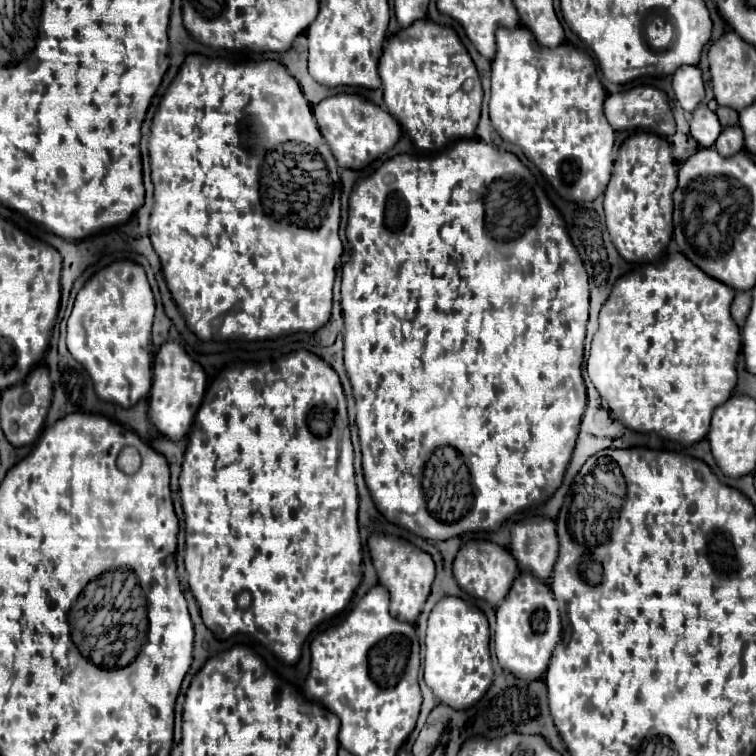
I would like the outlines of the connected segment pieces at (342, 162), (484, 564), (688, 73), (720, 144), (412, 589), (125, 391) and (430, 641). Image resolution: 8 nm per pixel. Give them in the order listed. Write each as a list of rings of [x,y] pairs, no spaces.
[[[337,94],[325,98],[317,106],[313,106],[313,114],[317,118],[323,138],[327,140],[341,168],[361,170],[369,166],[373,160],[391,150],[401,136],[401,126],[389,112],[385,112],[383,108],[369,100],[363,100],[357,94]]]
[[[469,540],[457,552],[457,558],[453,562],[453,576],[459,588],[465,590],[469,596],[487,600],[489,604],[497,604],[507,596],[517,576],[517,562],[507,548],[501,548],[487,540]]]
[[[681,66],[673,74],[673,92],[677,102],[685,112],[693,112],[697,104],[705,98],[705,86],[701,70],[697,66]]]
[[[731,126],[731,128],[723,128],[723,132],[719,134],[715,148],[721,156],[733,156],[737,152],[743,150],[743,130],[739,126]]]
[[[373,534],[367,542],[373,566],[379,576],[379,584],[383,584],[391,594],[391,616],[397,620],[415,624],[421,608],[429,596],[433,578],[435,578],[435,564],[433,558],[423,552],[421,548],[413,546],[407,540],[399,540],[395,536],[377,536]]]
[[[113,262],[99,270],[79,290],[67,322],[67,348],[89,372],[101,400],[123,408],[135,406],[151,390],[151,324],[155,314],[153,292],[139,264]]]
[[[455,596],[437,602],[429,614],[423,678],[435,698],[451,708],[467,710],[481,700],[493,682],[493,666],[489,654],[489,624],[479,608]]]

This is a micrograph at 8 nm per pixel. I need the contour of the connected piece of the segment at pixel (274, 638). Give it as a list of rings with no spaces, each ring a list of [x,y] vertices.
[[[297,350],[297,352],[291,352],[277,359],[271,364],[265,364],[263,368],[243,368],[243,370],[237,370],[236,367],[227,367],[222,370],[220,376],[217,376],[211,386],[207,388],[205,392],[205,398],[203,398],[203,404],[197,412],[197,418],[194,419],[193,428],[189,432],[189,438],[187,438],[187,456],[183,458],[183,470],[181,470],[181,476],[179,476],[179,486],[181,486],[181,502],[183,502],[183,512],[185,512],[185,568],[187,568],[187,574],[189,574],[189,588],[199,604],[199,610],[201,610],[201,616],[203,616],[203,622],[207,624],[207,628],[215,634],[215,638],[219,640],[227,640],[229,636],[233,634],[251,634],[255,636],[259,642],[263,642],[265,646],[269,646],[275,656],[279,656],[283,662],[287,664],[297,664],[299,656],[301,656],[301,648],[303,648],[303,642],[309,638],[311,633],[322,623],[330,621],[335,616],[347,609],[347,614],[353,609],[358,602],[354,601],[355,591],[357,586],[360,585],[362,580],[362,557],[363,546],[359,533],[358,524],[358,505],[359,497],[358,490],[355,482],[355,470],[354,470],[354,448],[351,444],[351,438],[349,438],[349,426],[347,426],[347,400],[345,394],[343,394],[343,388],[341,388],[341,382],[339,382],[339,376],[337,372],[325,362],[321,360],[319,356],[307,352],[307,350]]]

